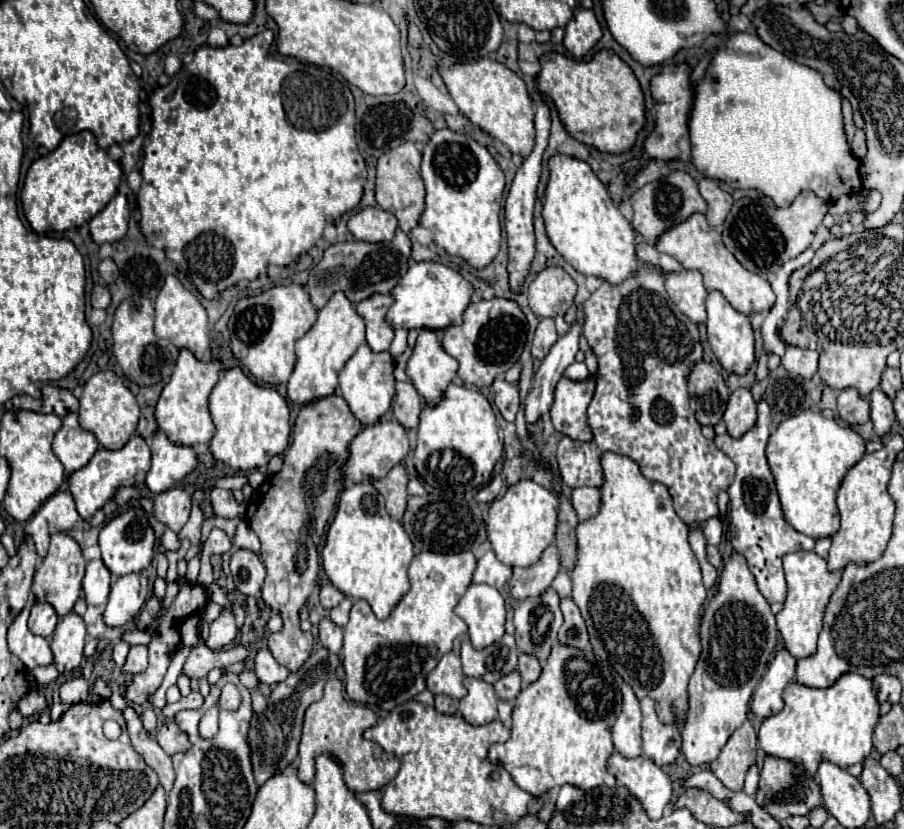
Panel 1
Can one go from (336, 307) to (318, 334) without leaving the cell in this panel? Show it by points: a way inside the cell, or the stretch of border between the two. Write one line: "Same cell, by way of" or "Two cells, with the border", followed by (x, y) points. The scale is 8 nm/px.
Same cell, by way of (330, 321)

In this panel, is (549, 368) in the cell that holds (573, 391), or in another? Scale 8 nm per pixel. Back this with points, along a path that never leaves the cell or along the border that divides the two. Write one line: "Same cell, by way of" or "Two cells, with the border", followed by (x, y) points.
Two cells, with the border (548, 415), (549, 411), (551, 410), (551, 405), (554, 401), (556, 386), (563, 377)

